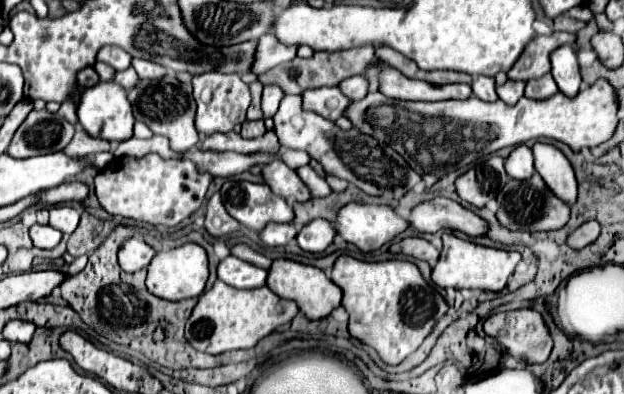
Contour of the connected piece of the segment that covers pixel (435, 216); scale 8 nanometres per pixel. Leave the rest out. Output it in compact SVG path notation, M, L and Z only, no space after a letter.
M435 197L417 205L411 211L409 223L421 233L437 233L441 229L461 231L469 237L485 237L489 223L475 215L471 209L461 207L457 201Z

